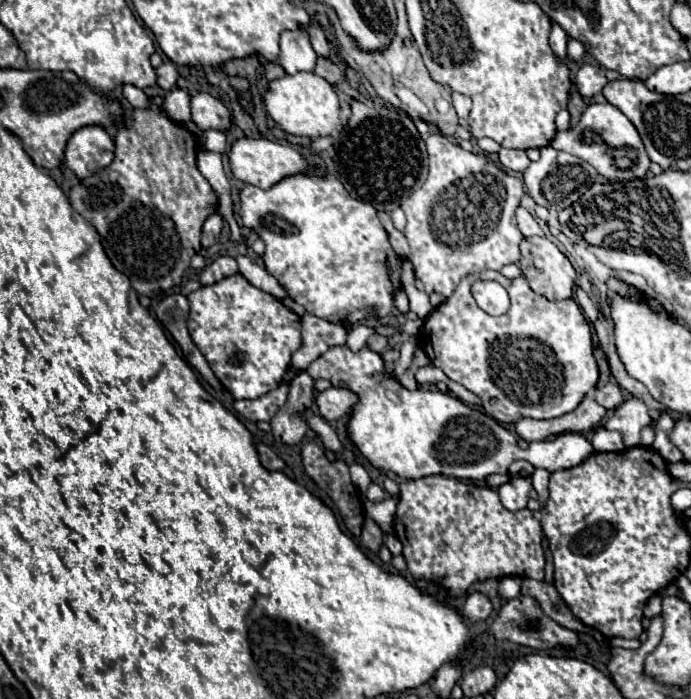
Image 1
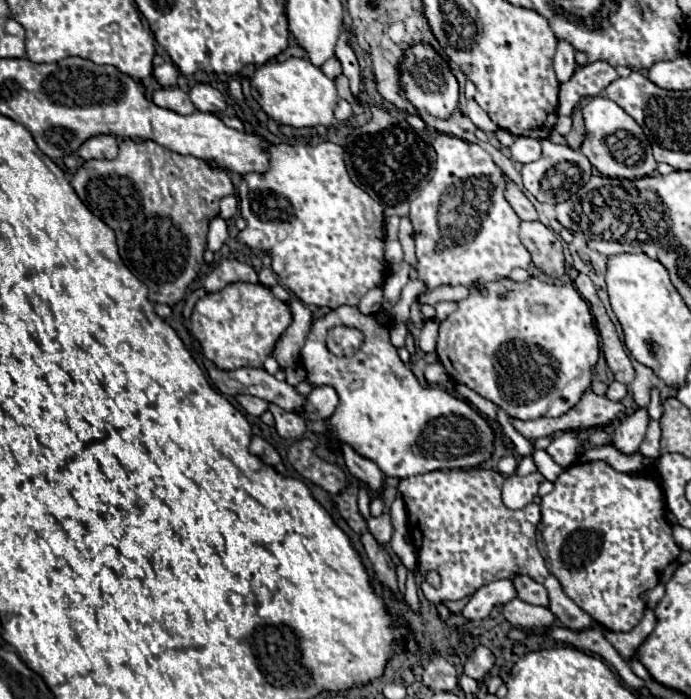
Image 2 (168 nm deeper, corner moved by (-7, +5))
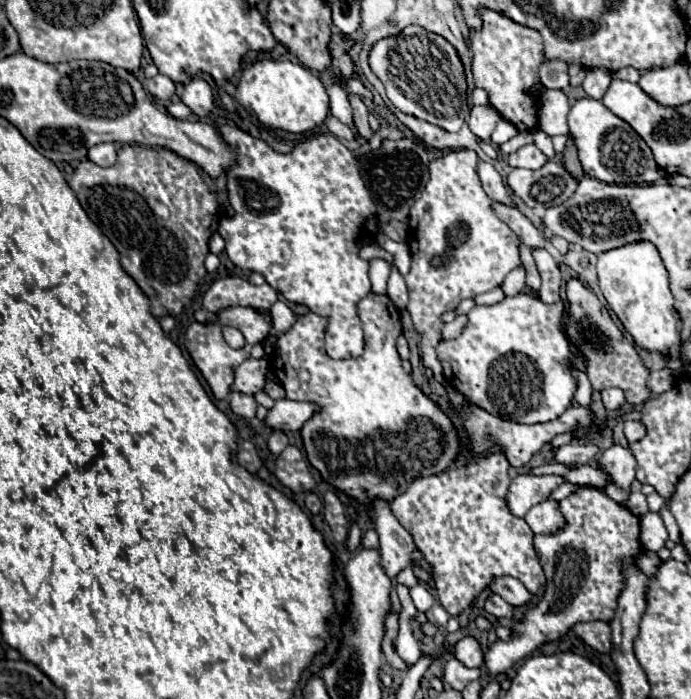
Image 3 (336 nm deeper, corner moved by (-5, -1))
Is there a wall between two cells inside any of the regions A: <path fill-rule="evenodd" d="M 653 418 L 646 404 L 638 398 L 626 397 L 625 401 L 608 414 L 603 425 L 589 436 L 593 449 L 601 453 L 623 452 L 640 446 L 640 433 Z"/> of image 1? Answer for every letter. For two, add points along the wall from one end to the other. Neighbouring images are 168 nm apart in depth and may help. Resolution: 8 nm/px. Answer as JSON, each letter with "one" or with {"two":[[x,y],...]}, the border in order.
{"A":{"two":[[602,427],[615,430],[620,435],[625,448]]}}

